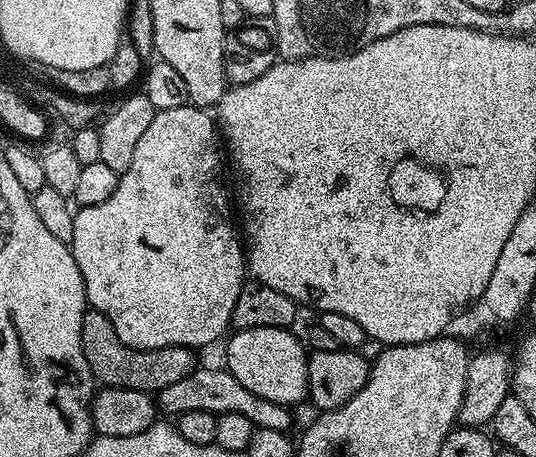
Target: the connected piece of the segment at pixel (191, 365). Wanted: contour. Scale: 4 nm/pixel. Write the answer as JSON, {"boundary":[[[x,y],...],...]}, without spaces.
{"boundary":[[[87,310],[82,321],[82,349],[92,370],[92,378],[105,387],[138,389],[149,393],[159,393],[166,385],[174,385],[197,370],[197,352],[191,347],[163,347],[139,351],[128,347],[114,333],[114,325],[102,311]]]}

